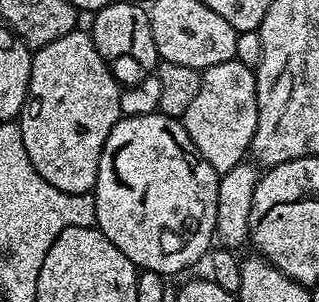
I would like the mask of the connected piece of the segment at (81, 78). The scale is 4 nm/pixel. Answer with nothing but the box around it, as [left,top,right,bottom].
[18,32,122,193]

